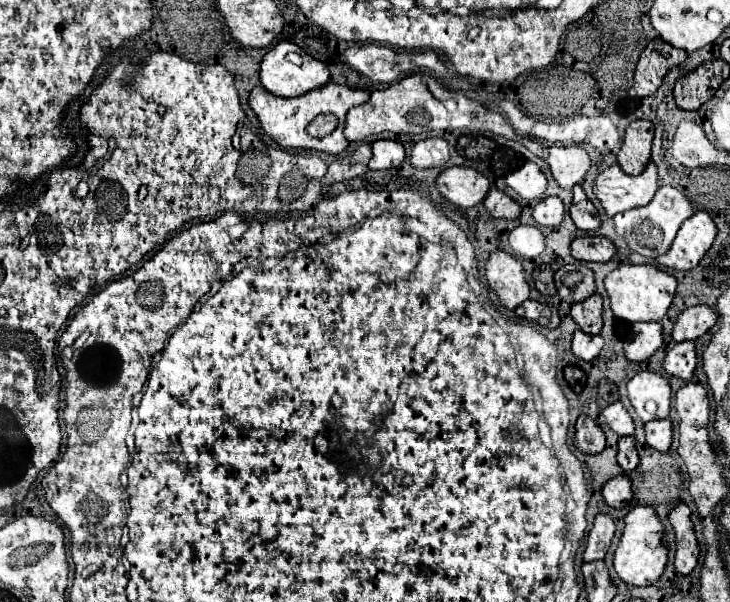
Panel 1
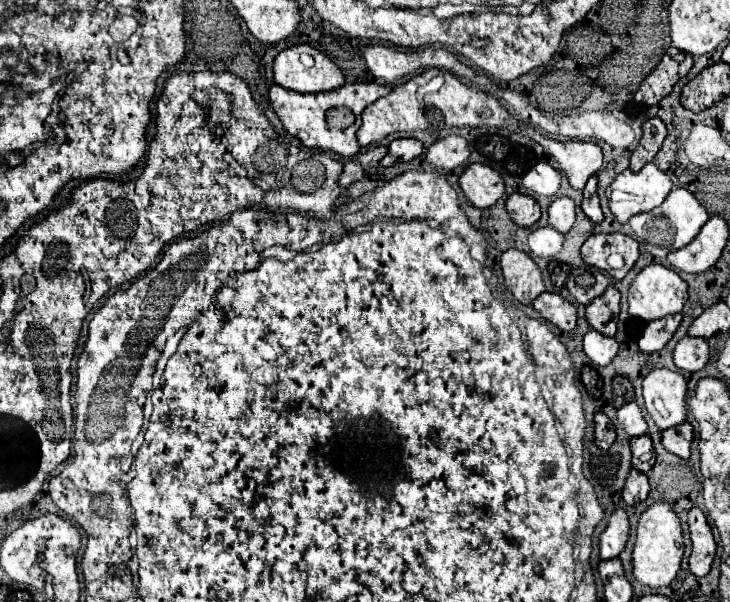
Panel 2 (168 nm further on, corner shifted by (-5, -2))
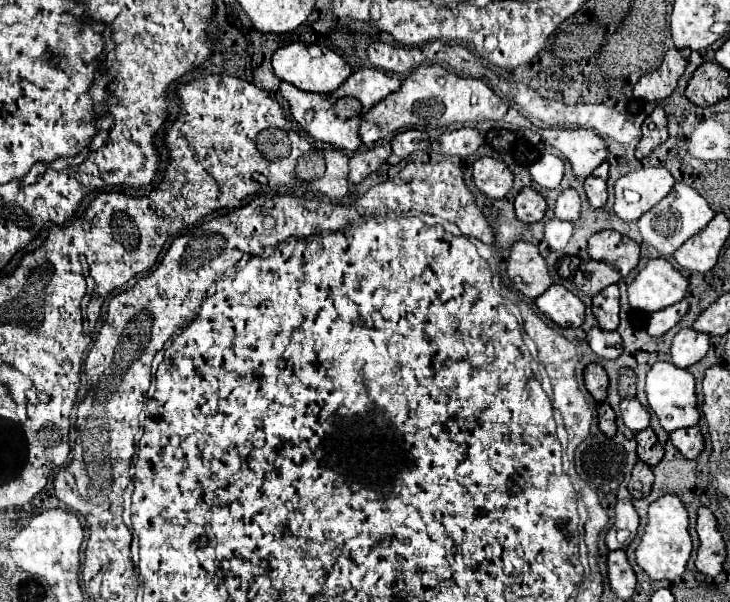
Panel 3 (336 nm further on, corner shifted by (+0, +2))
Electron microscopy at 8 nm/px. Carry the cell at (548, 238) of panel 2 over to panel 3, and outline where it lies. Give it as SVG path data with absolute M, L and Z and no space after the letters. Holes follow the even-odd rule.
M549 220L545 224L545 238L543 242L551 248L551 250L561 250L567 246L567 242L571 240L573 236L573 222L567 222L567 220Z

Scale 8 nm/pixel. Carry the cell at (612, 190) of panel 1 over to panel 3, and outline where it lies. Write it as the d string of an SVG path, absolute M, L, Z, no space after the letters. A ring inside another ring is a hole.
M641 168L619 178L615 184L615 212L625 222L639 220L647 210L661 202L675 178L665 168Z

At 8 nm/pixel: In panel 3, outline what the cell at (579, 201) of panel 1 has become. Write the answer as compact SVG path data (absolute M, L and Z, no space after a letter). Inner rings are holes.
M603 162L591 178L585 178L585 192L593 208L601 208L607 202L607 178L609 178L609 162Z

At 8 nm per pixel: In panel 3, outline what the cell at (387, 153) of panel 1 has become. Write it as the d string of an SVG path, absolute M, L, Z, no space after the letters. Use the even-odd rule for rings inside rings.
M407 130L399 136L393 138L391 146L393 146L393 152L389 156L389 164L399 164L403 158L407 158L411 152L417 152L417 150L427 150L429 148L429 136L419 132L419 130Z

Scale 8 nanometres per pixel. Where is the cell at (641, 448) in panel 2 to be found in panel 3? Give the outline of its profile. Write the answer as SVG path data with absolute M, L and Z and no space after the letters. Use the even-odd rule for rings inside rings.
M645 428L637 434L637 454L649 466L657 466L661 462L663 446L651 428Z

